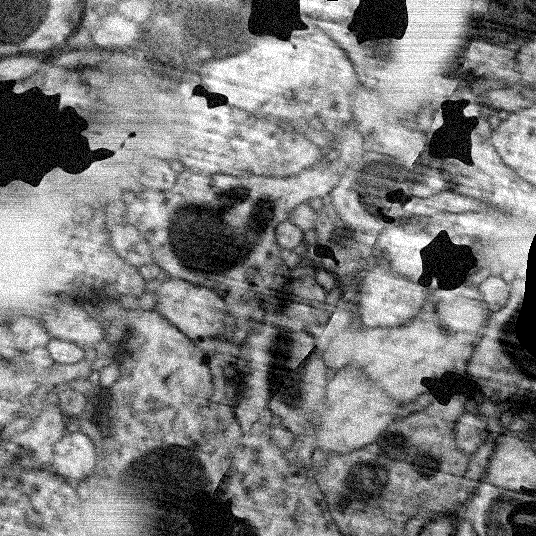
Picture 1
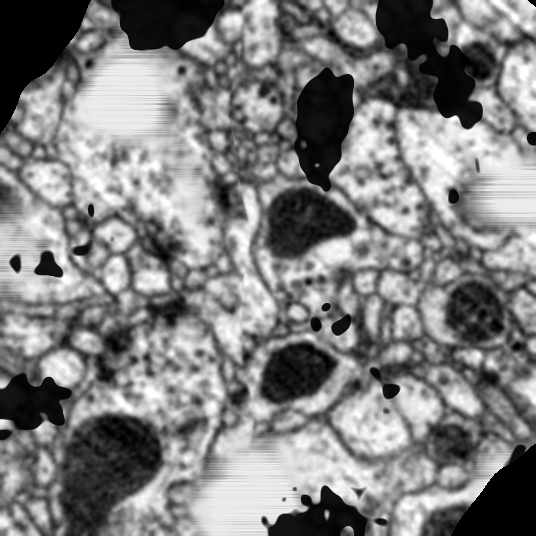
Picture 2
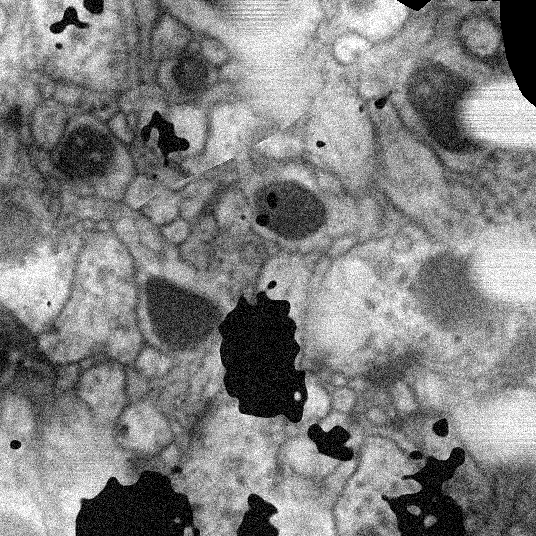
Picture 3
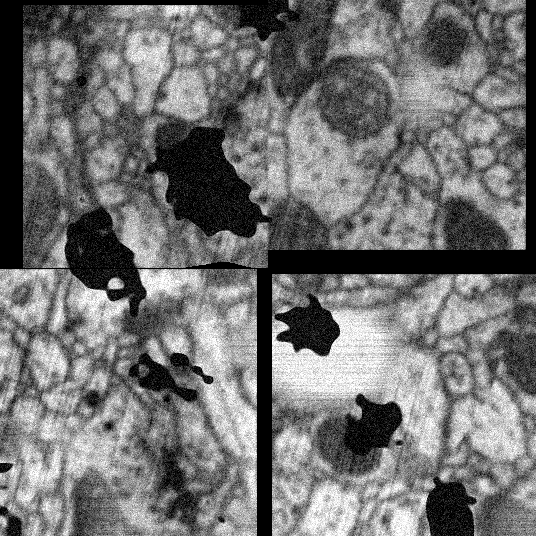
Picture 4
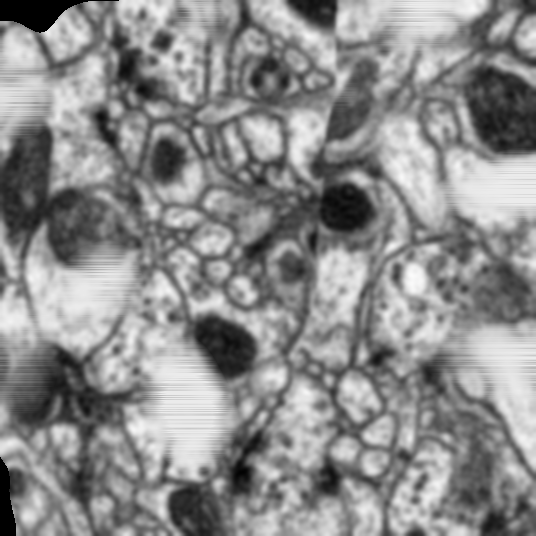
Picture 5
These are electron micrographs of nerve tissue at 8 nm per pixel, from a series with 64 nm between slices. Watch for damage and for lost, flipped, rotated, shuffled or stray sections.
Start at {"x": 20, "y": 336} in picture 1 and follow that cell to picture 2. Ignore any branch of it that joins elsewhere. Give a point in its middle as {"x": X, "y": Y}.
{"x": 116, "y": 236}

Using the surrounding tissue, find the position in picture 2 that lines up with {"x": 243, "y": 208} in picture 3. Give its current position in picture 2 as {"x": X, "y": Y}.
{"x": 332, "y": 342}

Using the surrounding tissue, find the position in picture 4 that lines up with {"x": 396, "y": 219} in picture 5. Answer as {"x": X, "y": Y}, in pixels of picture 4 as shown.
{"x": 398, "y": 464}

